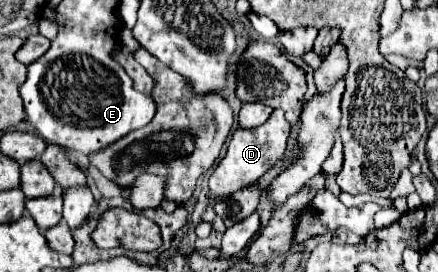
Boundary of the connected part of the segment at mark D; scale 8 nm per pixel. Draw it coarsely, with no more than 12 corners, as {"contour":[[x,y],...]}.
{"contour":[[290,124],[238,128],[210,176],[216,196],[258,182],[282,158]]}

